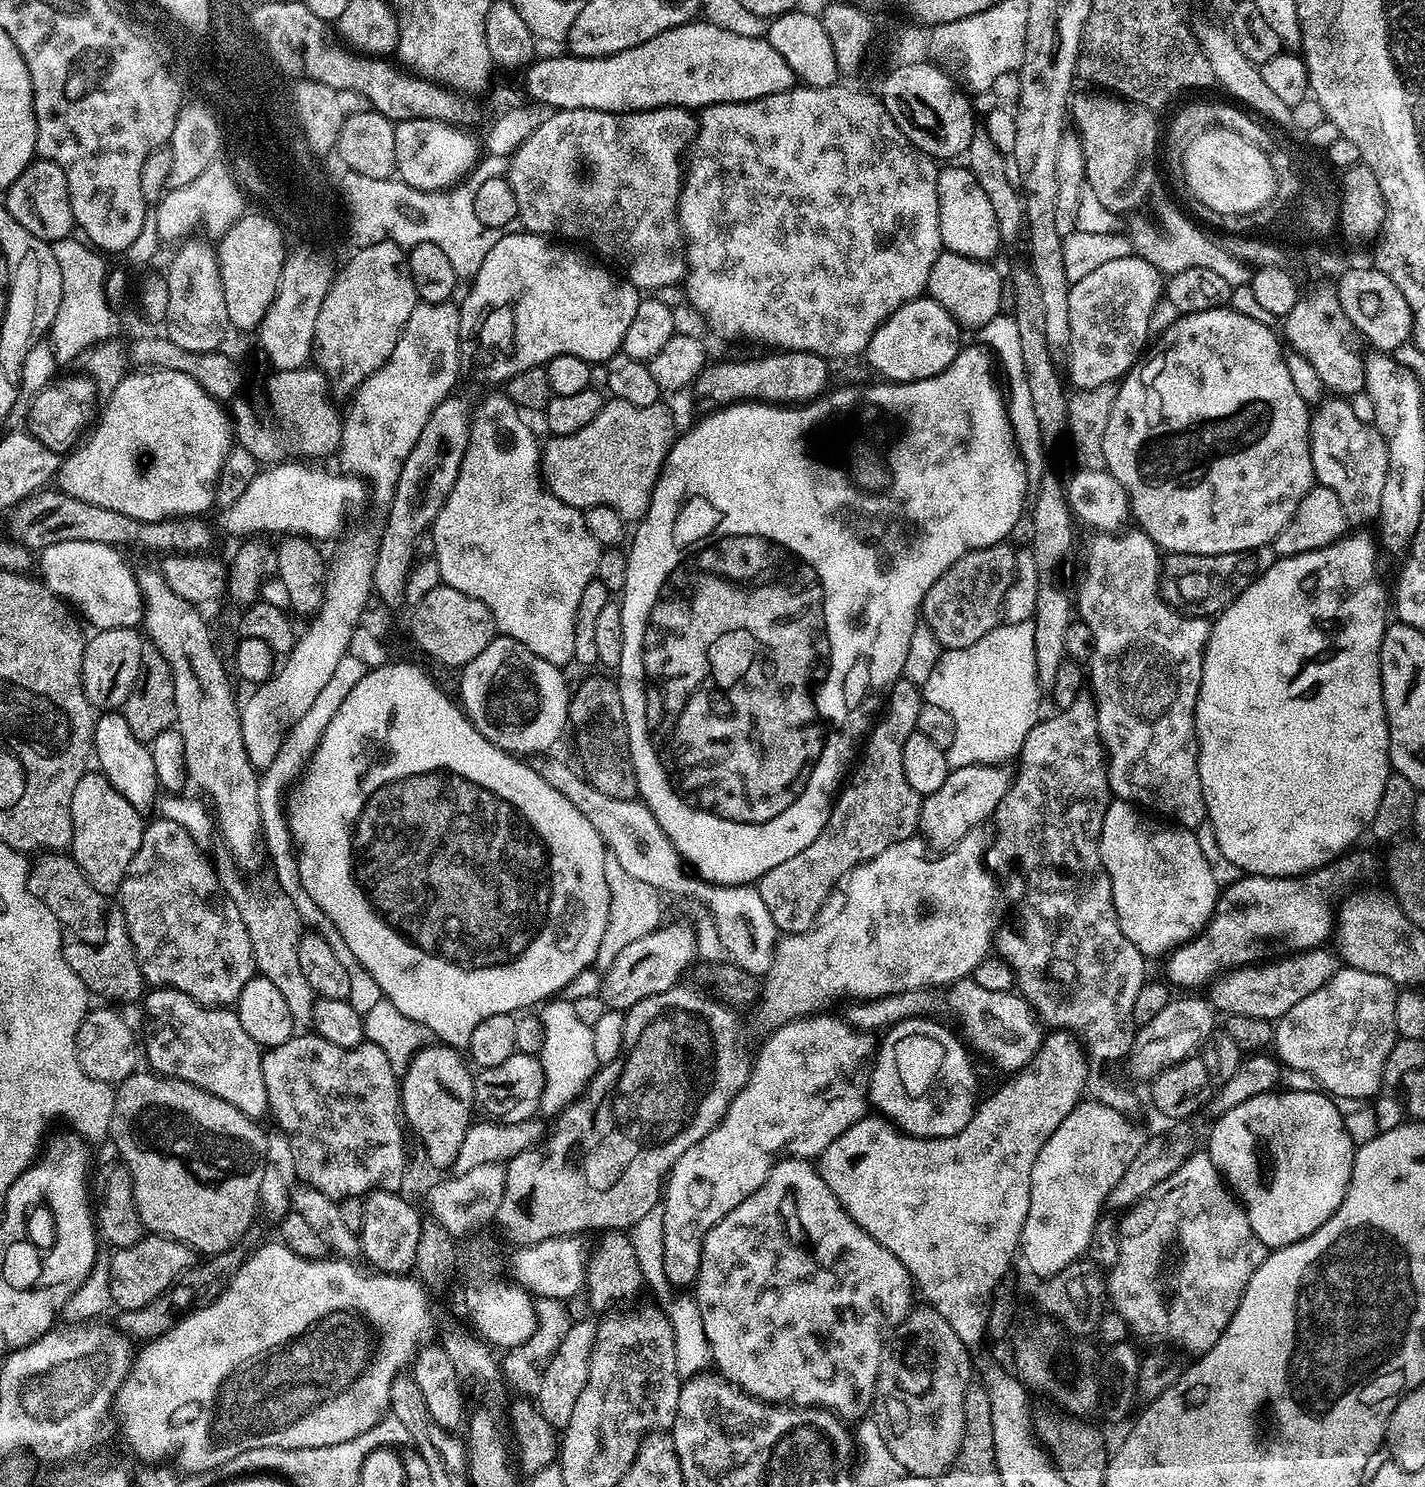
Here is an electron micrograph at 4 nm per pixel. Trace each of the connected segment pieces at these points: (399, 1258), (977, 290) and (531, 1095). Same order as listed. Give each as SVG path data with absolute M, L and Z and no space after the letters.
M376 1189L363 1197L363 1224L360 1231L360 1251L363 1259L375 1271L405 1275L414 1267L418 1238L421 1236L422 1216L401 1193Z
M944 250L934 262L928 279L927 295L947 310L961 329L979 330L1002 312L1000 299L1006 296L1006 288L1000 285L1000 276L991 263L962 258L962 254Z
M517 1051L499 1066L479 1069L475 1073L474 1098L475 1111L481 1117L497 1124L517 1124L533 1119L540 1112L540 1099L544 1088L543 1066L535 1055Z

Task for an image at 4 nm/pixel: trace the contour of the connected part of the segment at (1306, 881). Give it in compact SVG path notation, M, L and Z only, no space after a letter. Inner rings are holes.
M1349 851L1339 860L1334 860L1331 864L1302 876L1241 875L1240 879L1221 891L1220 898L1216 901L1216 909L1207 926L1194 939L1167 953L1167 983L1172 986L1177 984L1180 990L1200 990L1203 984L1211 985L1213 981L1224 973L1231 972L1233 968L1268 962L1273 957L1283 958L1298 952L1310 952L1327 945L1324 943L1330 940L1338 920L1336 895L1346 891L1355 880L1362 879L1372 868L1371 862L1362 853L1356 851Z

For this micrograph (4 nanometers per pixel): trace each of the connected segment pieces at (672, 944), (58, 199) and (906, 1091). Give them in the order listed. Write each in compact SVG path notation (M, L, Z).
M667 924L630 942L630 946L625 946L618 958L603 969L599 996L609 1009L627 1010L654 994L677 987L679 980L676 979L687 970L692 959L697 959L695 931L689 925L687 928L684 924Z
M33 158L2 196L2 207L34 238L53 242L71 237L74 221L70 210L70 190L62 166L53 160Z
M917 1018L892 1025L883 1033L884 1041L879 1041L874 1053L874 1063L870 1068L872 1077L867 1077L866 1080L868 1098L871 1107L906 1136L922 1136L925 1140L956 1136L968 1125L976 1112L976 1072L968 1061L969 1049L962 1043L961 1037L953 1032L935 1024L932 1018Z

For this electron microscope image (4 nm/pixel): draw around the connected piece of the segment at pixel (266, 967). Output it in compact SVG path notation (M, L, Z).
M225 858L218 864L218 875L221 888L238 906L242 922L246 922L246 934L250 934L250 946L256 959L256 972L274 982L275 988L282 990L282 998L286 998L286 1007L292 1015L293 1029L311 1029L312 1011L318 997L312 991L310 982L306 982L302 966L298 963L298 942L302 935L302 927L300 928L300 912L292 905L293 897L288 894L259 896L258 893L252 892L251 886L244 884L245 873L231 858Z

